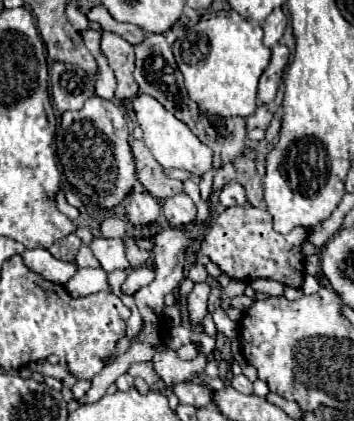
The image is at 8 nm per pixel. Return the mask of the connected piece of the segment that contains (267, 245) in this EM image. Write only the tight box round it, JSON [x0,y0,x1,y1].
[200,206,306,286]

